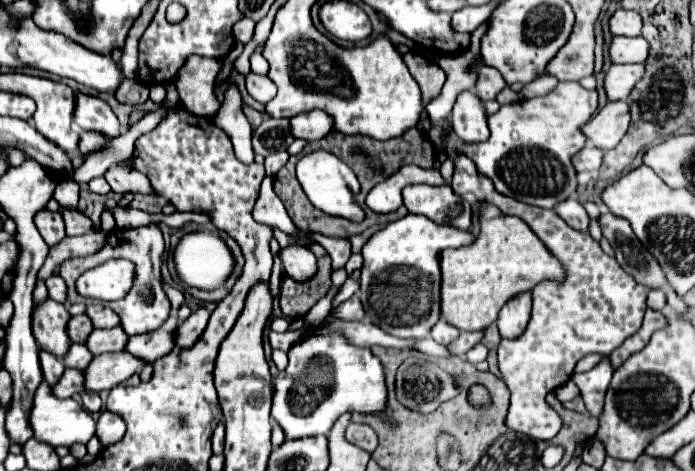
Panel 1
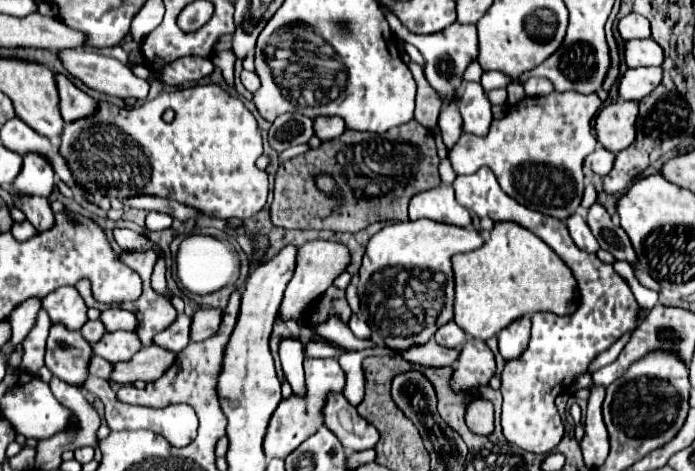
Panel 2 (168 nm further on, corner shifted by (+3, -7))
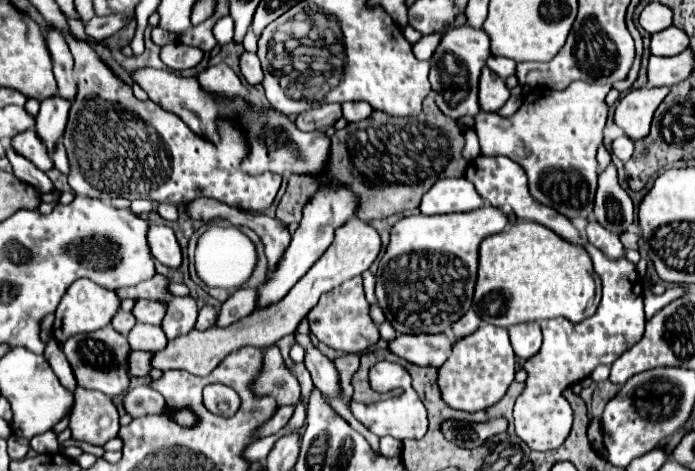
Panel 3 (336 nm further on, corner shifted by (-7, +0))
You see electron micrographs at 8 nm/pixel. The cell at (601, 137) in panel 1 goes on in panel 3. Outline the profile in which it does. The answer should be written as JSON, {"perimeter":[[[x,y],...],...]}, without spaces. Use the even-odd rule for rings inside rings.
{"perimeter":[[[640,88],[626,94],[614,112],[614,122],[630,140],[640,140],[650,132],[650,120],[658,104],[668,94],[668,88]]]}

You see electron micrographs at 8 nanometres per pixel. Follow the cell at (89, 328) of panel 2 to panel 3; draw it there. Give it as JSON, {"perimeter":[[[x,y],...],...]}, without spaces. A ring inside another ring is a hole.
{"perimeter":[[[120,310],[114,318],[112,318],[112,328],[116,330],[116,332],[120,332],[120,334],[128,334],[130,332],[130,328],[136,324],[136,320],[134,320],[134,316],[130,314],[130,312],[124,312],[124,310]]]}

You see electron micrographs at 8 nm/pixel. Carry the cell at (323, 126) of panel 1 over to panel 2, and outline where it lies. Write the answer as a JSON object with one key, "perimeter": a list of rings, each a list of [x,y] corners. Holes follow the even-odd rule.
{"perimeter":[[[316,117],[314,131],[322,141],[328,141],[342,135],[346,131],[346,125],[344,125],[344,119],[338,119],[338,117]]]}

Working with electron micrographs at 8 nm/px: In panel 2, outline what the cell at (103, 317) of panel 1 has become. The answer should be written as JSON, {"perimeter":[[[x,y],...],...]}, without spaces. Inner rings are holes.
{"perimeter":[[[110,307],[106,311],[102,311],[102,323],[106,325],[108,331],[118,331],[118,329],[124,329],[124,331],[136,331],[138,327],[138,319],[132,311],[126,311],[122,307]]]}

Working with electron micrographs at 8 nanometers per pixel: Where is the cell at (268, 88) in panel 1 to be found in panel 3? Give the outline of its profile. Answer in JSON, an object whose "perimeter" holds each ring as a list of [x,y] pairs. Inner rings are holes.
{"perimeter":[[[244,52],[240,58],[240,68],[242,68],[242,74],[248,80],[248,84],[254,84],[254,86],[262,84],[264,72],[262,72],[262,66],[260,66],[260,60],[256,54]]]}

